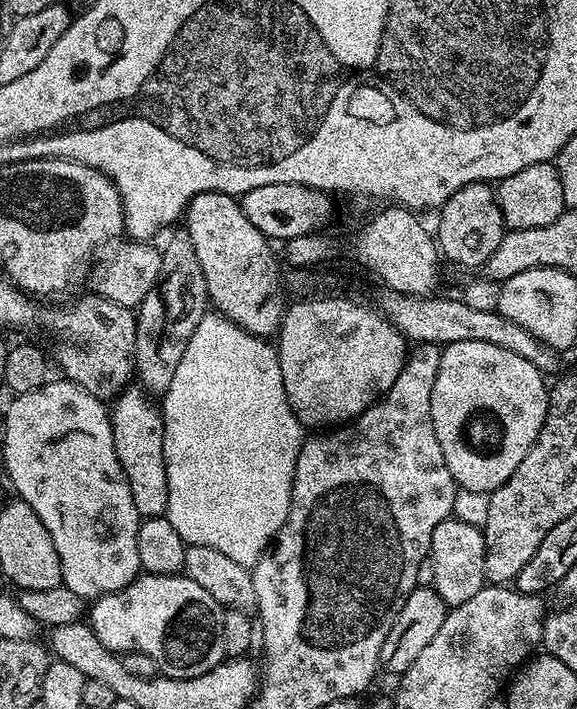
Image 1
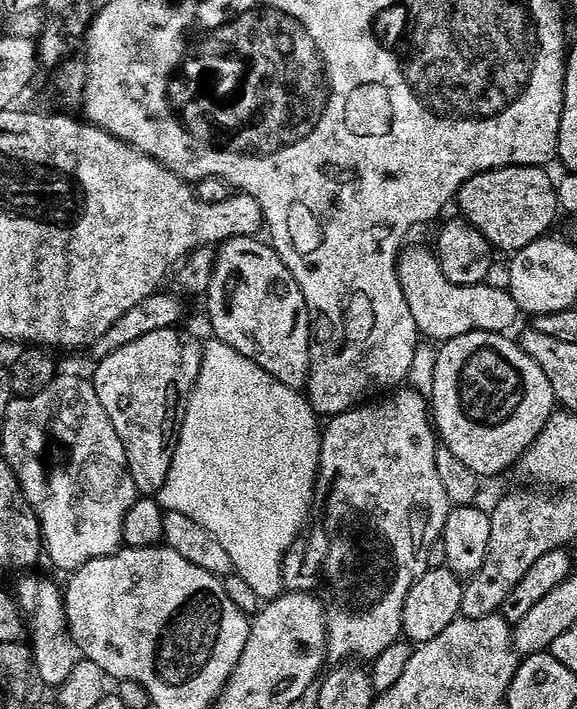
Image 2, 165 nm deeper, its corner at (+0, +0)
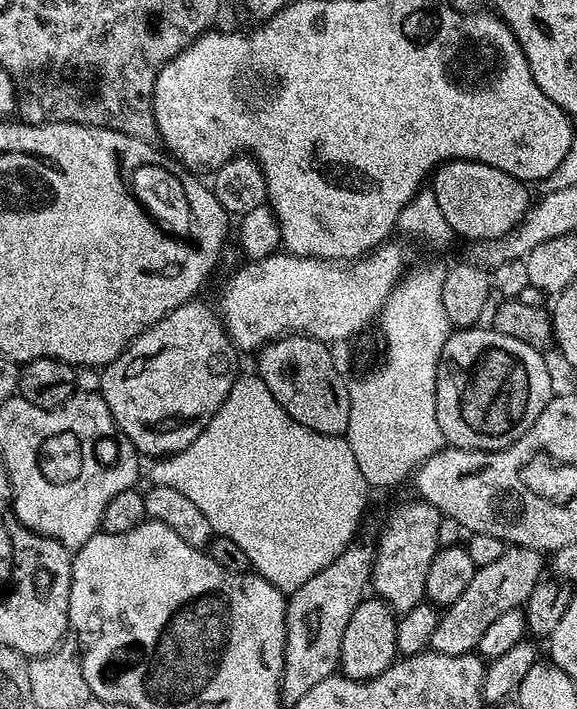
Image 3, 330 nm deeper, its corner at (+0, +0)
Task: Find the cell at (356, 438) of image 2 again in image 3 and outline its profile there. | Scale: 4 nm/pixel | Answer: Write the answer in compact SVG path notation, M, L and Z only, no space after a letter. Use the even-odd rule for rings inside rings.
M416 498L413 501L413 504L404 504L389 514L388 521L380 532L380 541L375 541L374 544L370 588L397 614L414 610L414 606L418 606L425 599L426 574L430 574L430 562L434 562L434 554L440 547L440 511L425 500Z

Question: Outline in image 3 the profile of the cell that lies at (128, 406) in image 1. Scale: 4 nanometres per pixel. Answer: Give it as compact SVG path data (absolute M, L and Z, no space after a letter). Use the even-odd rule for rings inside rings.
M193 298L178 306L178 310L166 314L166 318L133 338L123 354L103 365L100 372L100 397L106 402L122 434L130 438L141 457L167 458L186 450L186 446L190 446L194 438L202 434L210 418L218 414L226 394L230 394L241 371L241 353L225 332L223 319L213 309L212 313L206 305L199 304L198 301L199 299Z

